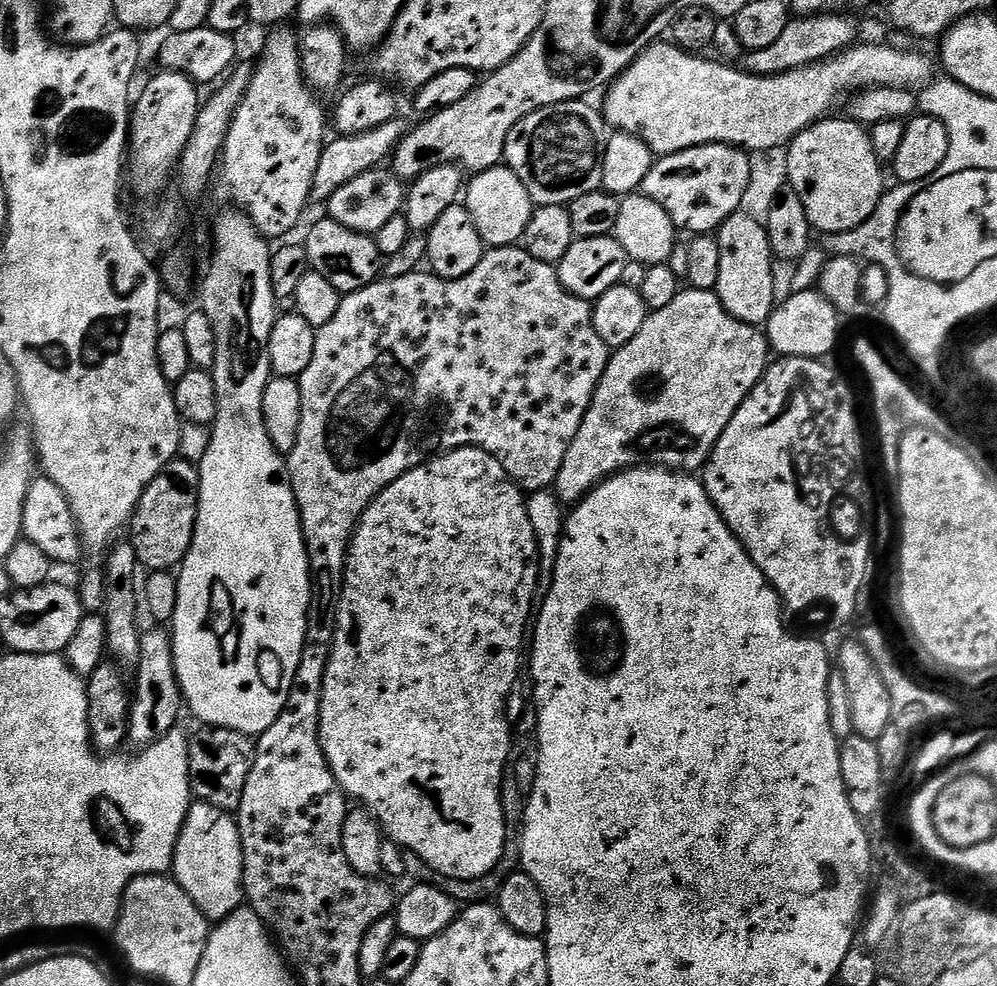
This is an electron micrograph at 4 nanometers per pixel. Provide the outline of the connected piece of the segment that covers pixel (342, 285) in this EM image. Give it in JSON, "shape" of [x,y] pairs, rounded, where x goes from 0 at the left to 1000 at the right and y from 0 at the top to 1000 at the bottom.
{"shape":[[[324,221],[309,235],[307,251],[312,275],[323,278],[341,297],[358,296],[371,290],[383,276],[383,261],[370,236],[356,235],[332,221]]]}

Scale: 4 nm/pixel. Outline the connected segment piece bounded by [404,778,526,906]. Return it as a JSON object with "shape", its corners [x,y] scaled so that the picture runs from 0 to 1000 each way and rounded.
{"shape":[[[517,789],[507,790],[502,799],[502,812],[504,813],[504,826],[508,834],[508,854],[504,862],[504,870],[499,870],[499,878],[495,878],[495,882],[491,882],[481,892],[449,892],[443,886],[436,884],[427,874],[423,874],[423,870],[419,870],[419,866],[406,864],[405,873],[407,874],[408,887],[410,889],[414,888],[412,890],[414,894],[441,901],[447,907],[451,907],[453,913],[465,919],[492,914],[497,906],[502,904],[504,895],[508,895],[508,890],[512,890],[512,886],[516,886],[522,880],[522,845],[526,834],[528,805],[524,801],[520,801],[520,793]]]}

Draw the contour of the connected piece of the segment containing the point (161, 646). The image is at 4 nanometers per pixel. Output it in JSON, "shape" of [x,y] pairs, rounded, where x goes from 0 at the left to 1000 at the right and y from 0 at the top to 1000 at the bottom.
{"shape":[[[157,635],[151,641],[141,641],[141,659],[134,676],[134,709],[132,721],[128,724],[128,751],[136,754],[137,760],[143,761],[156,751],[161,751],[168,742],[178,737],[177,729],[181,721],[186,721],[185,703],[181,701],[173,647],[163,636]]]}

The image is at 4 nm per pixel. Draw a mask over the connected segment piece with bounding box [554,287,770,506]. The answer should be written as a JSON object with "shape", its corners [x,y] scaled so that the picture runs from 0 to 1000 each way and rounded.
{"shape":[[[691,291],[678,299],[676,306],[672,306],[672,310],[664,310],[664,314],[659,316],[651,315],[648,327],[644,327],[644,335],[640,335],[640,339],[636,339],[636,343],[632,343],[632,347],[628,347],[628,351],[617,354],[610,362],[610,370],[596,396],[594,407],[588,416],[588,424],[584,424],[584,432],[580,432],[580,440],[576,442],[576,448],[572,448],[572,456],[568,458],[568,465],[564,467],[564,477],[560,477],[556,498],[563,511],[567,513],[581,511],[599,491],[603,491],[611,483],[617,483],[619,479],[625,479],[627,475],[635,473],[647,471],[691,481],[705,476],[710,469],[710,463],[714,460],[714,453],[718,451],[724,440],[724,436],[728,436],[728,432],[732,432],[732,424],[736,424],[740,412],[744,412],[744,408],[750,403],[752,396],[756,396],[756,391],[760,391],[760,387],[765,383],[771,368],[772,352],[767,338],[759,330],[749,329],[731,318],[722,309],[717,295],[705,296],[699,292]]]}

